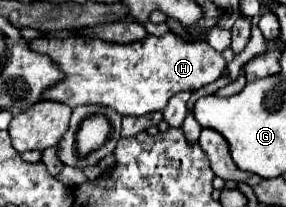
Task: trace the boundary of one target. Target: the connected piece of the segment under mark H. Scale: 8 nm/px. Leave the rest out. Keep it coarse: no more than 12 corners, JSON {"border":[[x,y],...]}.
{"border":[[36,37],[64,79],[42,99],[162,111],[226,69],[206,41]]}

